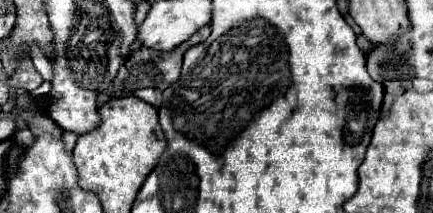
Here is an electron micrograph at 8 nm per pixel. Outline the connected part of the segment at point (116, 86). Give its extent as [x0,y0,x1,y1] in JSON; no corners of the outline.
[113,26,211,108]

